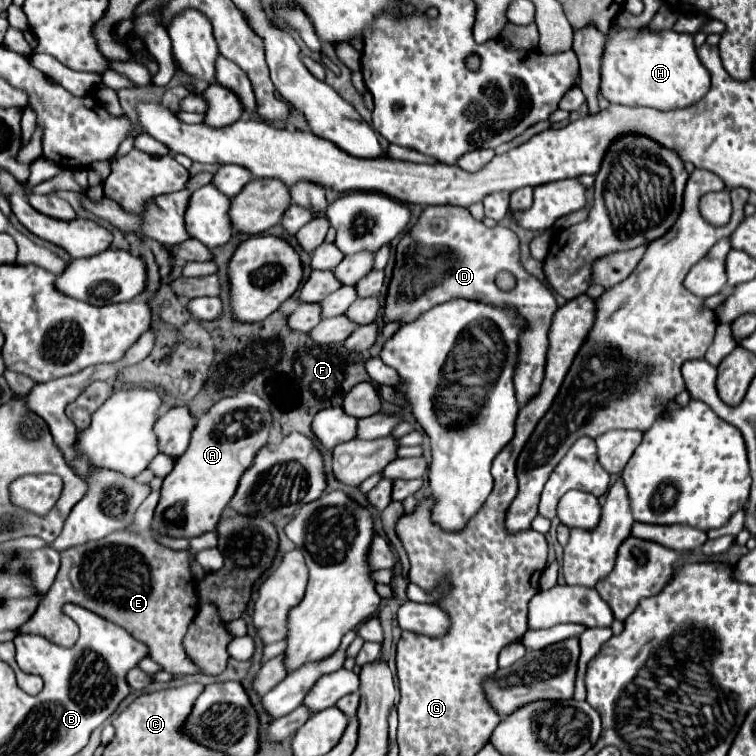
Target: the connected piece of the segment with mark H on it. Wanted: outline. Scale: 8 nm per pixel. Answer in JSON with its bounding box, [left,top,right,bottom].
[600,30,710,110]

